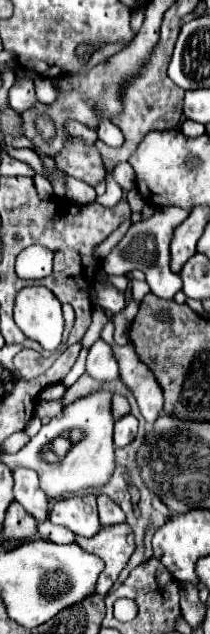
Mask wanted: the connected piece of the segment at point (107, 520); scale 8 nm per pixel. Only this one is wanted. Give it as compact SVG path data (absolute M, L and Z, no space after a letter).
M106 495L98 497L98 511L100 511L100 525L118 525L124 523L124 511Z

